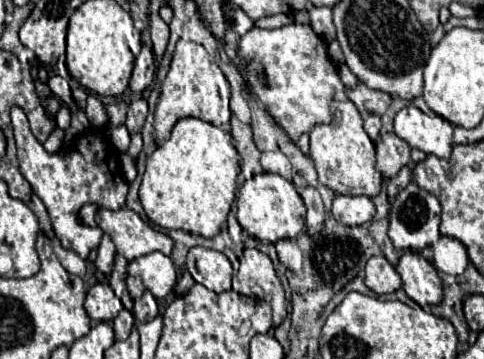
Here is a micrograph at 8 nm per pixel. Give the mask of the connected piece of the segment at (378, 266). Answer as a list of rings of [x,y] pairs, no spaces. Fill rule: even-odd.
[[[384,255],[368,259],[364,283],[366,283],[374,293],[378,293],[378,295],[386,295],[386,293],[392,293],[392,291],[396,291],[396,289],[402,287],[400,275],[398,275],[396,269],[386,261]]]

